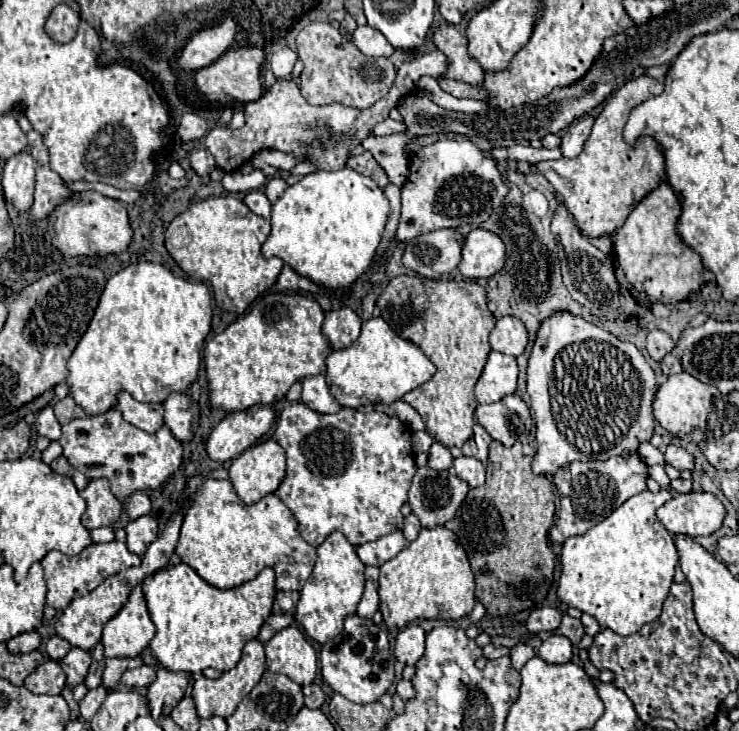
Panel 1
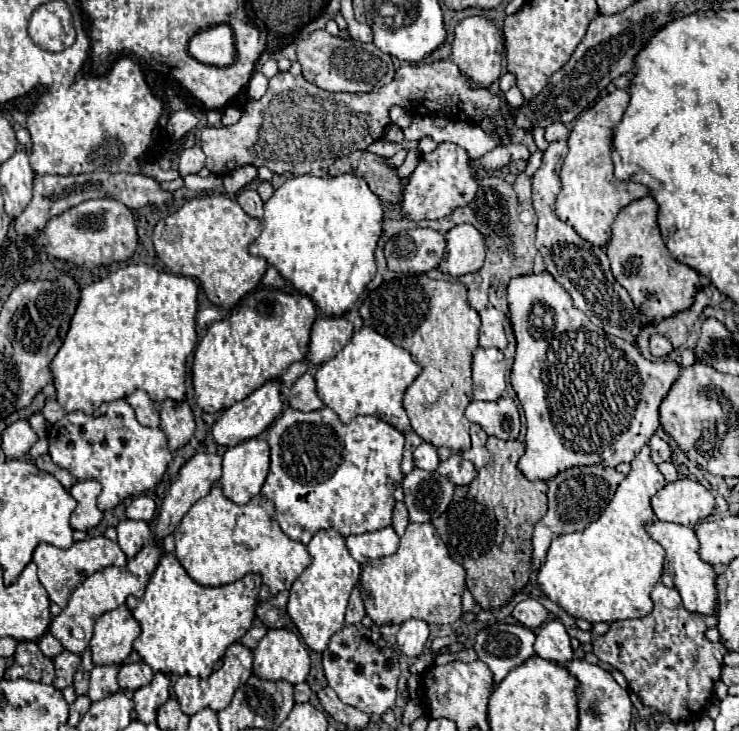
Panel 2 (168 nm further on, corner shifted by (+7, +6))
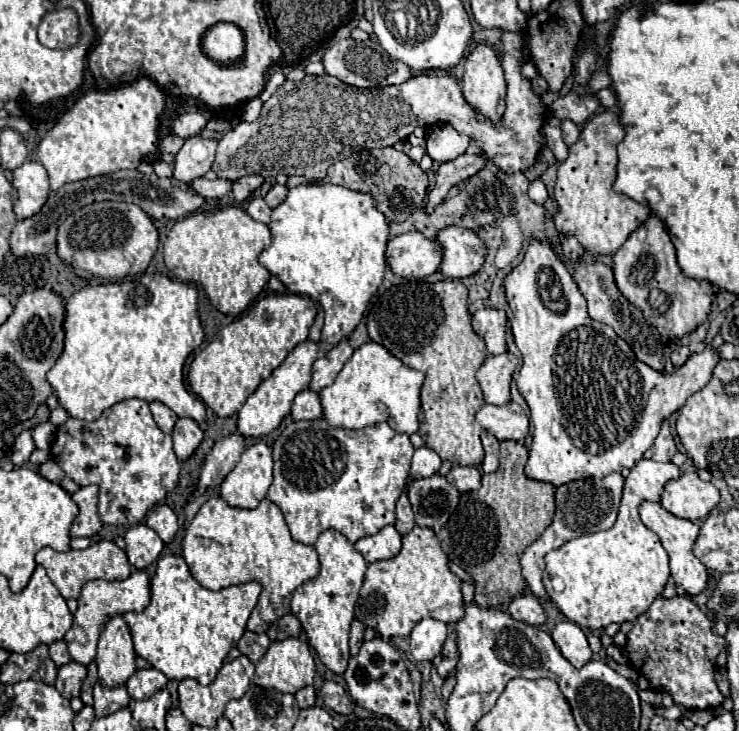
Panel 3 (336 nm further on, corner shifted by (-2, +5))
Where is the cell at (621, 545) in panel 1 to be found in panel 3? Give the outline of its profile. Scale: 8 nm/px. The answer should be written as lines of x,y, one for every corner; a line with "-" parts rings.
641,458
631,468
631,474
625,478
621,508
619,508
615,526
605,532
595,532
595,534
585,534
585,536
573,538
567,544
563,544
561,548
557,548
545,556
545,562
547,562
547,568
543,572
545,590
547,590
549,598
557,604
557,608
571,622
585,626
585,628
595,628
595,630
601,630
613,622
617,622
617,624
633,622
663,592
667,578
669,578
669,556
667,556
665,548
661,546
657,534
641,524
639,506
645,500
657,502
661,498
665,484
679,476
681,476
681,470
673,462
655,462
655,460

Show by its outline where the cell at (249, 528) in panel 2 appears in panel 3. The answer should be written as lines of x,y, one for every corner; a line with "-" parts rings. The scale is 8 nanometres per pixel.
219,494
211,496
195,514
181,546
193,578
203,588
219,590
243,582
259,582
263,586
261,598
247,622
251,632
265,632
271,622
287,614
295,588
319,572
315,548
291,538
279,506
269,500
261,500
253,510
243,510
229,506

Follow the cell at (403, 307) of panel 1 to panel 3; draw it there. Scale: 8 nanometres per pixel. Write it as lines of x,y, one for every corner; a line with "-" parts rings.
407,280
399,286
391,286
377,304
371,306
367,330
373,342
385,344
385,348
409,368
425,372
421,388
423,416
419,414
419,434
425,446
453,464
479,466
485,452
475,414
485,402
481,386
475,380
475,370
485,360
487,350
483,338
473,330
465,284
459,280

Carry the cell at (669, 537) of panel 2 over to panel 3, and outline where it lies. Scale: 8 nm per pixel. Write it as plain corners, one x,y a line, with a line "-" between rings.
653,502
641,504
639,514
641,514
641,522
659,536
663,548
667,550
669,566
671,566
671,578
677,582
677,586
683,586
689,596
697,596
703,590
707,590
707,586
709,586
709,572
703,566
703,562
693,554
693,544
695,544
695,540
699,536
699,526
695,522
675,518
671,512
663,510
661,504
653,504

